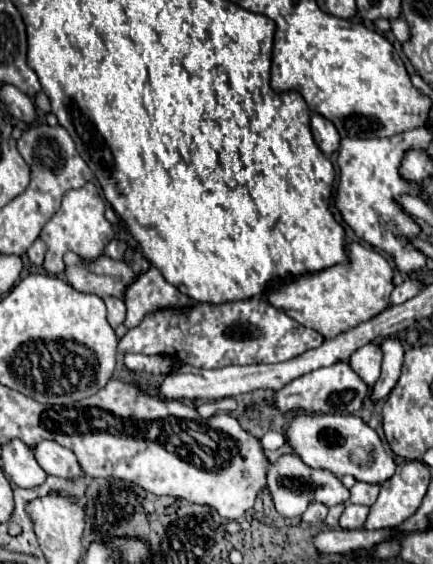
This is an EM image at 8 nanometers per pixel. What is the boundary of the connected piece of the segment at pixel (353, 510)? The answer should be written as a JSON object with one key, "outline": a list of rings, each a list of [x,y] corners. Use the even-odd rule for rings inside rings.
{"outline":[[[347,503],[345,511],[343,511],[341,519],[339,519],[339,527],[341,529],[361,529],[365,519],[367,519],[367,513],[369,513],[369,507]]]}

